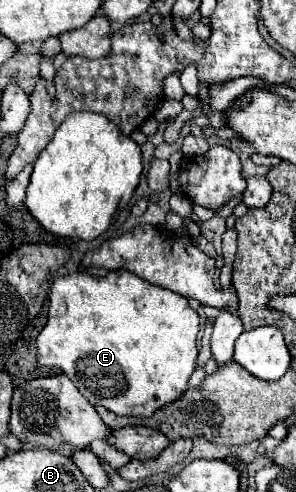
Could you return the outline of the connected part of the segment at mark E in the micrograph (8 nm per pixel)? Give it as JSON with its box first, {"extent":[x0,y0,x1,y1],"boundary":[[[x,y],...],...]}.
{"extent":[36,270,198,416],"boundary":[[[114,270],[104,278],[92,278],[86,272],[74,272],[62,278],[56,278],[54,284],[50,286],[50,308],[48,308],[48,322],[42,328],[42,332],[36,338],[36,348],[38,348],[38,364],[42,366],[56,366],[60,368],[74,384],[76,388],[86,396],[88,402],[92,402],[94,406],[100,404],[104,408],[108,408],[110,412],[118,414],[118,416],[152,416],[154,412],[158,412],[162,406],[178,400],[182,396],[182,392],[188,388],[188,378],[190,374],[196,370],[196,358],[198,358],[198,348],[196,348],[196,334],[198,334],[198,314],[190,308],[188,300],[172,290],[154,286],[142,278],[138,278],[132,272],[126,270]]]}

